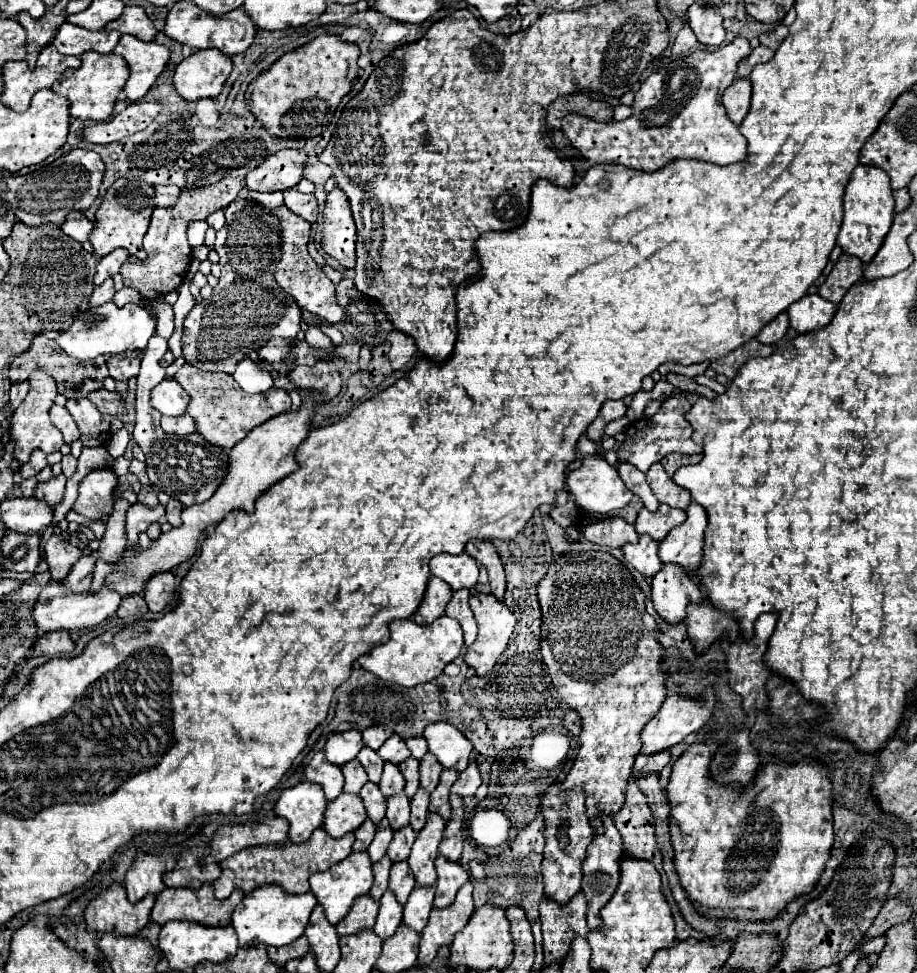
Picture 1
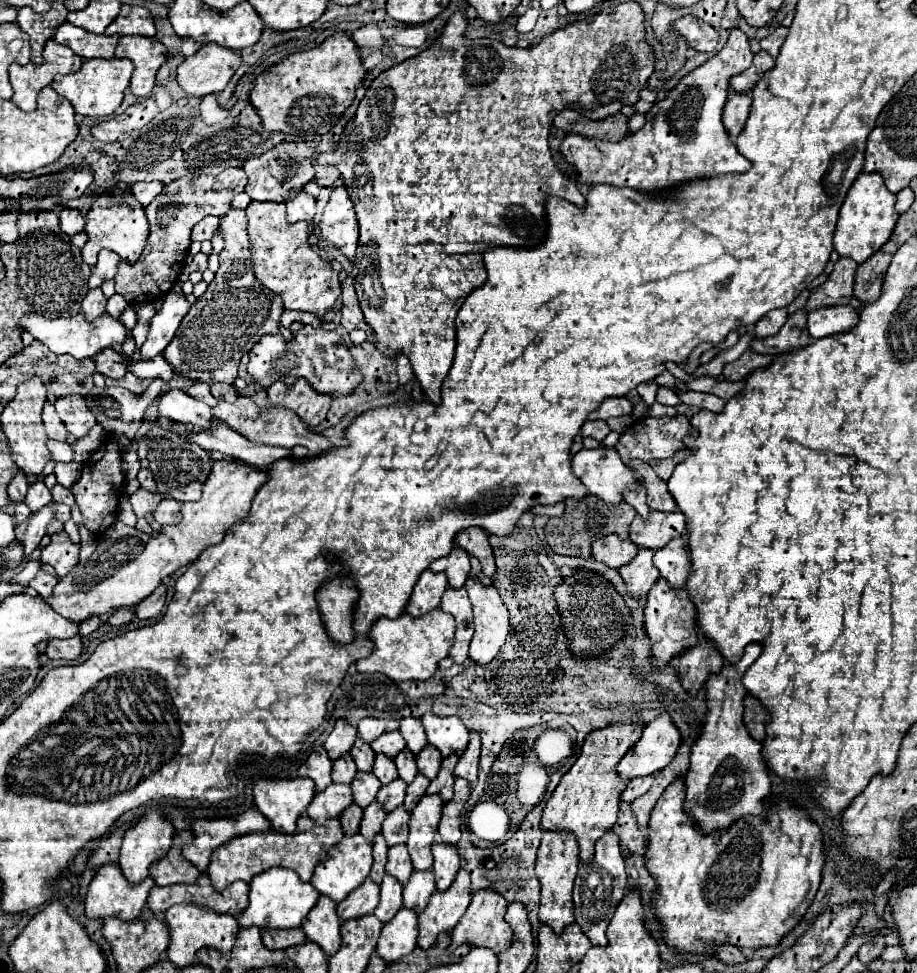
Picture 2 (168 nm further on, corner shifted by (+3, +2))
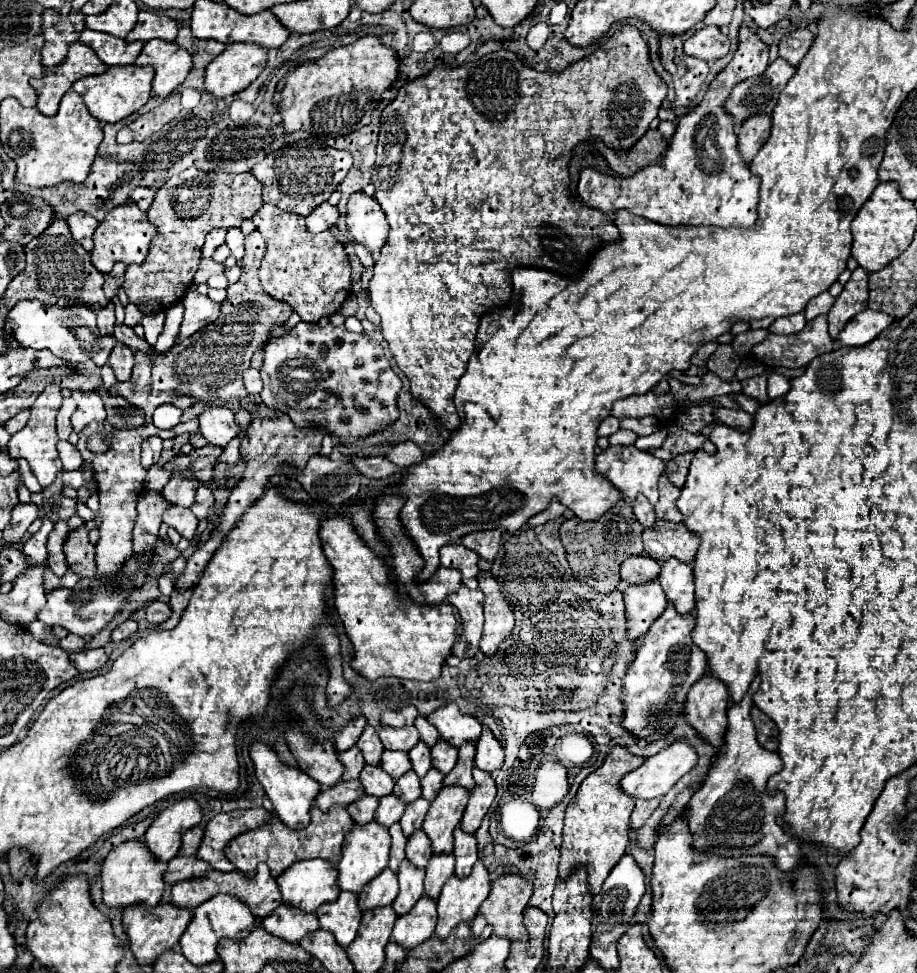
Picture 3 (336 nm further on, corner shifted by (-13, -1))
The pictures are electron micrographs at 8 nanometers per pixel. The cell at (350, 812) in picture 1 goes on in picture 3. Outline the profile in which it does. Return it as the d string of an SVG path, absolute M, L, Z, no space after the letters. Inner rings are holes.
M348 780L348 782L340 782L328 790L322 790L320 796L316 798L316 804L322 812L328 812L334 804L342 804L342 806L350 806L354 802L358 802L364 796L364 788L360 784L360 780Z

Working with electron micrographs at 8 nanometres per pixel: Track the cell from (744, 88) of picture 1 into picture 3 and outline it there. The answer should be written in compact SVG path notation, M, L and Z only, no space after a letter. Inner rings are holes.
M754 114L748 120L744 120L742 126L736 128L738 134L738 150L746 162L756 156L756 152L762 148L764 140L768 140L770 132L770 116L768 114Z

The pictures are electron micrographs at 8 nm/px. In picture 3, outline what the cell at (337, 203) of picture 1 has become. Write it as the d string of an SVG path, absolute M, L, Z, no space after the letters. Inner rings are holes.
M354 192L348 200L346 228L354 242L362 244L370 252L378 252L388 238L388 222L376 198L364 192Z

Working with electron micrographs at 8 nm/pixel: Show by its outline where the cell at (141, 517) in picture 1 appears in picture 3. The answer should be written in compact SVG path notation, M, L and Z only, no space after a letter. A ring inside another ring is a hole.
M174 474L172 480L162 490L164 500L174 506L190 508L194 504L194 496L192 496L192 480L194 478L196 476L192 476L192 474Z

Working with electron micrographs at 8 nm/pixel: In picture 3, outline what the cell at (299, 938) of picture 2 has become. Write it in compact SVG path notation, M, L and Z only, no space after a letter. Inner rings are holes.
M280 904L270 916L262 918L260 924L266 928L266 932L290 944L298 944L302 938L320 928L316 914L304 916L304 912L292 912L292 908L284 908L284 904Z

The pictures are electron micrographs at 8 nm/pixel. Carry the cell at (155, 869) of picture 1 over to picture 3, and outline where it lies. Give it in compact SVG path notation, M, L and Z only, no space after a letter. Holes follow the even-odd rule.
M192 798L174 802L170 808L166 808L154 818L154 822L144 834L144 844L156 860L168 862L176 856L182 842L182 834L188 828L196 826L200 818L200 806Z

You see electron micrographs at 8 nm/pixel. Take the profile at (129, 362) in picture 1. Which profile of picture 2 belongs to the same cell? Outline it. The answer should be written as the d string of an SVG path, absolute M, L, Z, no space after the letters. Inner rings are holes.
M112 347L102 349L94 357L94 363L96 363L96 371L102 373L104 377L110 377L110 379L120 379L128 371L128 361L120 353L116 353Z

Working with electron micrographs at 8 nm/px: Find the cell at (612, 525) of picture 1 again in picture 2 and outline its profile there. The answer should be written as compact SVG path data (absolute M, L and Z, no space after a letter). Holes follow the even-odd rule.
M616 535L604 537L592 545L592 557L606 567L620 569L622 565L628 565L638 553L638 547L632 545L632 541L622 541Z

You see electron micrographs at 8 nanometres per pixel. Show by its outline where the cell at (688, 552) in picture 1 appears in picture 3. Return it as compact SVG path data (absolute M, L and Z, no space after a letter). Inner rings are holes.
M670 558L662 564L662 588L678 612L694 610L694 570L690 564Z

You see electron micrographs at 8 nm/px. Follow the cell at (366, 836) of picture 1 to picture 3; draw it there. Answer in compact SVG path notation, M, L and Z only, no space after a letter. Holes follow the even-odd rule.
M364 796L360 802L348 806L348 812L358 826L366 826L368 822L372 822L376 808L378 808L378 800L374 796Z

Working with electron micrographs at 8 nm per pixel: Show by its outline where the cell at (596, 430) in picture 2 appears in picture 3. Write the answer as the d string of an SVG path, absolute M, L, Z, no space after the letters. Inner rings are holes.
M618 430L618 432L614 432L612 436L608 436L608 440L610 440L610 444L622 444L622 446L630 446L630 444L634 444L634 440L638 438L638 434L634 434L632 430Z

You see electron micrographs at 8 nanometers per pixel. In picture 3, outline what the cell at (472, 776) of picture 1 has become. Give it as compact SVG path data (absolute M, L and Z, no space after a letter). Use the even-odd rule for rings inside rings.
M484 726L480 740L476 742L476 768L492 774L498 768L502 768L504 762L504 750L500 746L500 742L494 738L494 734L490 732L490 728Z

